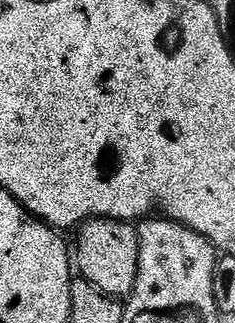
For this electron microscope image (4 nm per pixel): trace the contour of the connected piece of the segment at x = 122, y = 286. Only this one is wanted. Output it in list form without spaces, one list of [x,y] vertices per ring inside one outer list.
[[[92,218],[82,223],[76,246],[76,270],[84,280],[88,280],[100,292],[119,300],[129,299],[136,284],[140,264],[140,244],[138,231],[129,222],[111,218]]]

